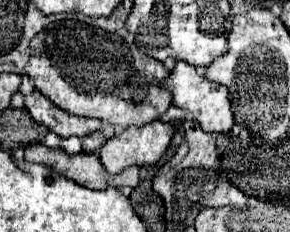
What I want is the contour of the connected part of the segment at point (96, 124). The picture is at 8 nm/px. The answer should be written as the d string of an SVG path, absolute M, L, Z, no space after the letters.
M34 91L26 97L26 109L32 115L32 119L44 127L48 127L52 133L60 137L86 137L98 129L102 129L102 123L98 119L86 119L76 117L60 107L56 107L48 97L44 97L40 91Z

